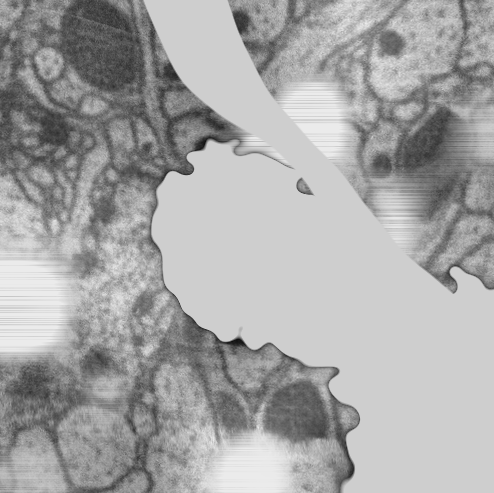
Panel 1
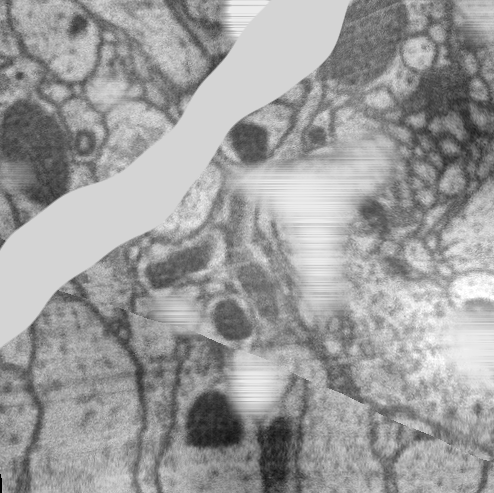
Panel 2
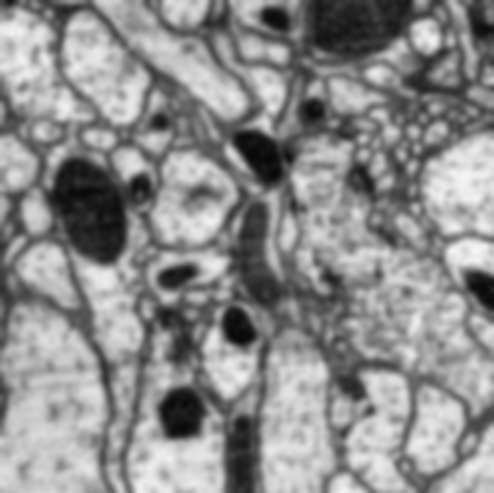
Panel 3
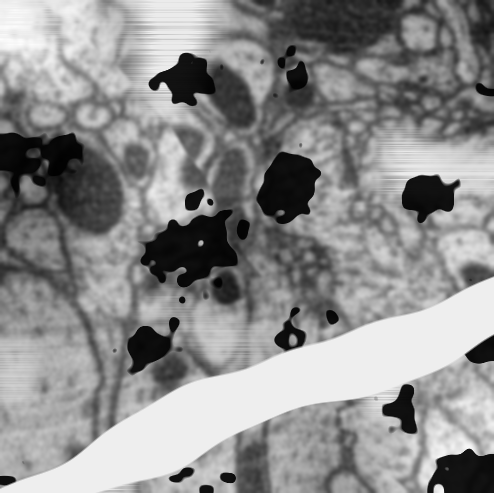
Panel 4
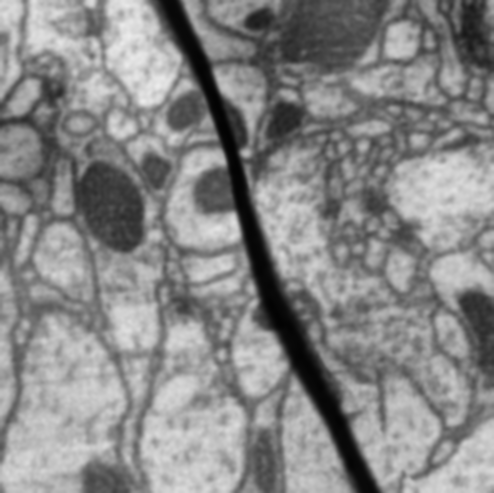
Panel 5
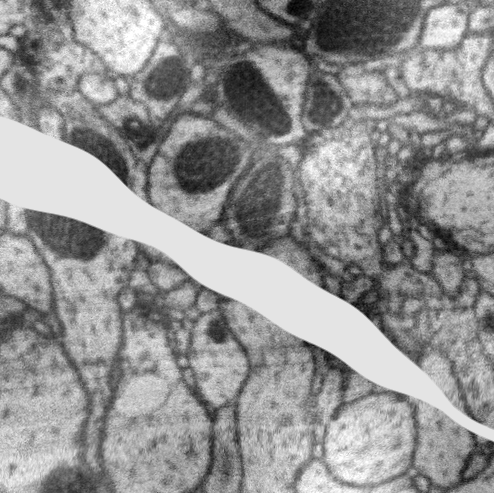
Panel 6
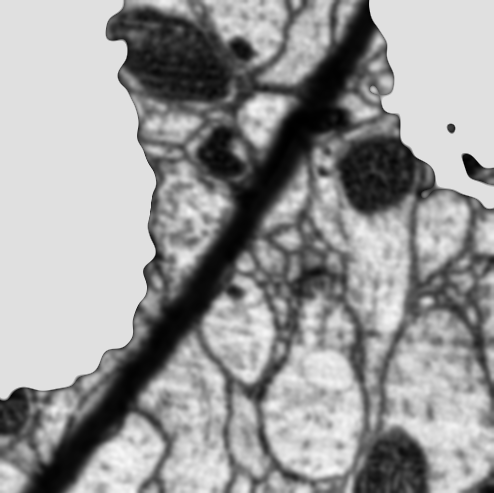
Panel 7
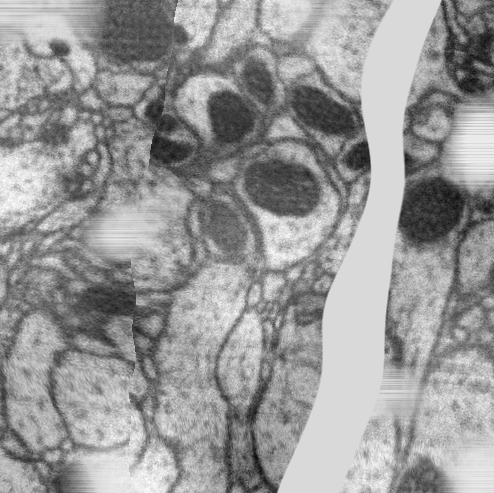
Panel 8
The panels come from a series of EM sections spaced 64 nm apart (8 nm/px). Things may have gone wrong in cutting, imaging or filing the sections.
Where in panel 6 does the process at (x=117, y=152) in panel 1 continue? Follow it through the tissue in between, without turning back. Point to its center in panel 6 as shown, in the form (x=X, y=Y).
(x=364, y=88)

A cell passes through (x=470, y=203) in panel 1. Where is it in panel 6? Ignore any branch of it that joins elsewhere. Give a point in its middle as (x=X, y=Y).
(x=51, y=123)

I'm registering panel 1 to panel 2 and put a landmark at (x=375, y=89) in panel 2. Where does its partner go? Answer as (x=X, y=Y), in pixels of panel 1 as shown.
(x=94, y=97)

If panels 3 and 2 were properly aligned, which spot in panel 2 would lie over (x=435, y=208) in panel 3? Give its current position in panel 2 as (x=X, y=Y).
(x=453, y=249)

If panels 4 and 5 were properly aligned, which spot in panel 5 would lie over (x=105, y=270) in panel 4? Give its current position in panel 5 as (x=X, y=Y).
(x=134, y=296)

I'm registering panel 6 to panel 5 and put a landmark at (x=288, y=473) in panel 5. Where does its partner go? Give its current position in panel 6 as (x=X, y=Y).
(x=247, y=479)

